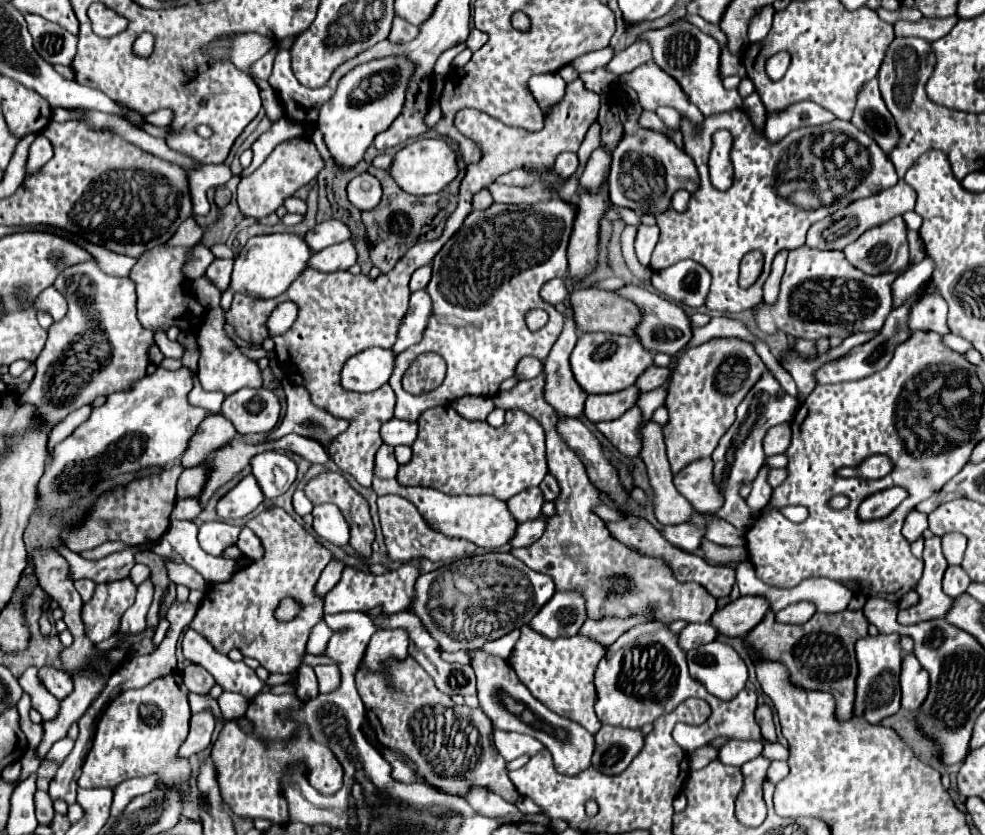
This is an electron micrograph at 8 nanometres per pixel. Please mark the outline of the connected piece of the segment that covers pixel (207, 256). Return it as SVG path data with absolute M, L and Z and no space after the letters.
M202 242L190 248L188 260L183 266L183 272L186 278L195 280L205 274L207 267L215 259L212 252L204 246Z

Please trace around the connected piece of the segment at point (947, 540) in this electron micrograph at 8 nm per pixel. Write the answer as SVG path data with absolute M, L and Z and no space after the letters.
M949 533L941 537L942 549L949 566L957 566L963 560L967 548L967 538L960 533Z

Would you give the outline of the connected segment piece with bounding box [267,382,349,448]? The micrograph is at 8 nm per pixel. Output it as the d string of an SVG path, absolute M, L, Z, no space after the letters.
M287 382L283 388L287 394L287 414L281 426L267 436L269 440L277 440L295 432L299 436L319 440L321 446L327 448L329 442L333 442L349 426L347 420L329 416L329 412L325 412L323 408L317 408L311 402L311 396L305 386Z

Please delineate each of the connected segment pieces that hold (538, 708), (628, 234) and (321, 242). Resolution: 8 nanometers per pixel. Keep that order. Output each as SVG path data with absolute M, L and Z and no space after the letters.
M483 648L477 652L467 652L471 658L471 666L477 674L477 692L481 710L491 718L497 730L511 730L535 736L543 746L547 746L553 754L555 768L559 774L575 776L591 766L593 756L593 734L589 734L583 726L569 718L561 718L559 714L545 708L537 698L531 696L527 686L517 678L511 670L511 664L503 658L489 656Z
M626 225L621 235L621 249L625 262L632 273L638 278L643 278L645 281L650 281L652 270L645 268L637 259L634 241L637 233L637 228L631 225Z
M341 220L321 222L315 228L311 228L305 236L305 240L313 252L319 252L321 248L327 248L331 244L339 244L349 238L351 238L351 230Z

